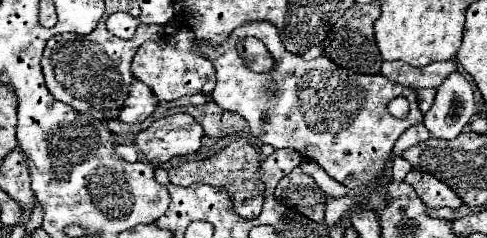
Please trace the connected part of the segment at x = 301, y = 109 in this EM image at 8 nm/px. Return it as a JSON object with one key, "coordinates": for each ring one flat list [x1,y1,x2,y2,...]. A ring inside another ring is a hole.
{"coordinates":[[268,22,236,28,220,48,208,44,204,46,202,42,196,42,196,48,214,60,218,84,212,92,212,100,220,104,220,108,240,114,248,122,250,132,264,144,298,150,304,158,318,162,336,182,348,188,368,184,378,186,380,182,376,180,384,178,384,168,392,156,396,140,404,134,404,130,420,124,424,118,418,108,414,88,394,84,382,74,368,76,348,72,326,56,304,60,296,54,290,54,280,42,276,28,272,28],[246,36,256,36,262,40,272,54,274,68,270,72,258,74,242,64,238,50,232,46,232,38],[268,80,276,80,276,94,264,92,264,84],[398,96,404,96,410,104,406,118,394,118,388,112,388,102]]}

